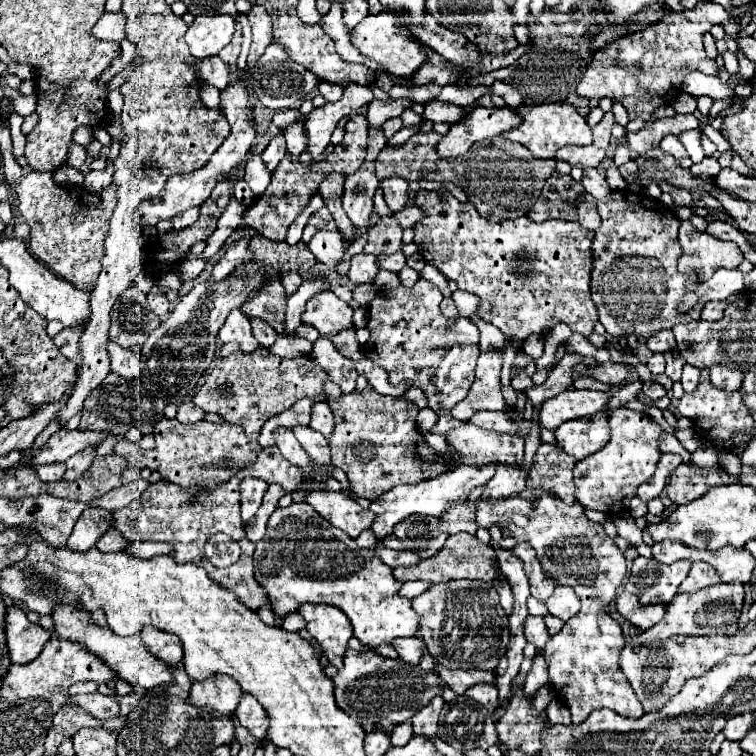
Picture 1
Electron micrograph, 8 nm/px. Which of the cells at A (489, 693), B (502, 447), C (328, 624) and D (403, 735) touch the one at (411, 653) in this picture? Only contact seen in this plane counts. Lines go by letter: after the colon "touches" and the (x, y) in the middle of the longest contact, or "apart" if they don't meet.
A: apart
B: apart
C: apart
D: apart

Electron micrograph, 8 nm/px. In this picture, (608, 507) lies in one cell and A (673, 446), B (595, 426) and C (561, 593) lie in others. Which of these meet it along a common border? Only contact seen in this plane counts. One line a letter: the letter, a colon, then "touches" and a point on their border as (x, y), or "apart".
A: touches (660, 442)
B: touches (602, 446)
C: apart

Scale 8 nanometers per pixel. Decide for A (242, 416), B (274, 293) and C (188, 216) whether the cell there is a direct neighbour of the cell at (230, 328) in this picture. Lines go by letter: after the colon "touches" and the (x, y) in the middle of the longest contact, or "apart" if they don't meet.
A: touches (242, 350)
B: touches (244, 313)
C: apart

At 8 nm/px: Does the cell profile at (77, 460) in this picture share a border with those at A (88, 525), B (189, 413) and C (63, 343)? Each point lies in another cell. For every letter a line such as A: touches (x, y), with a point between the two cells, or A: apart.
A: apart
B: apart
C: apart

